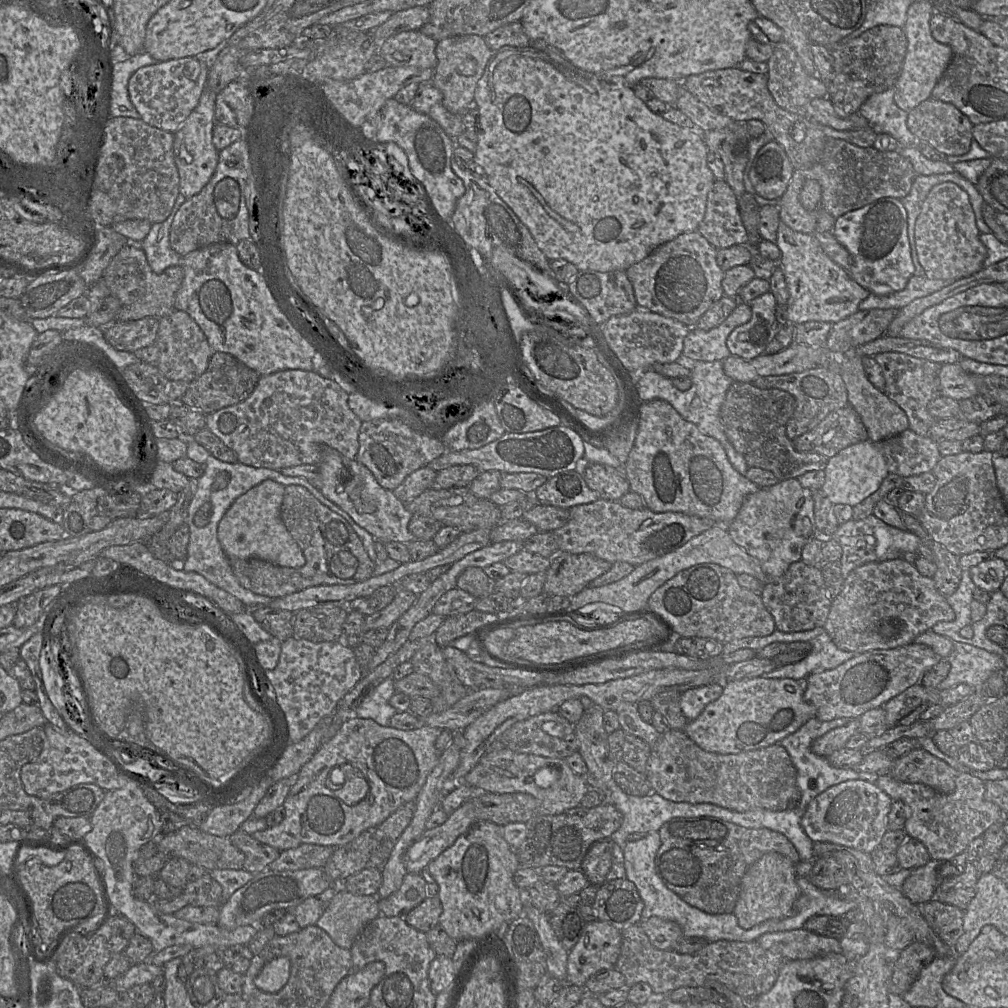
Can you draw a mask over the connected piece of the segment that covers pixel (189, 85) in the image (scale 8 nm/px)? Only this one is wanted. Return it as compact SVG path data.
M185 57L144 66L128 82L129 97L147 125L175 133L197 106L206 87L208 68L196 57Z

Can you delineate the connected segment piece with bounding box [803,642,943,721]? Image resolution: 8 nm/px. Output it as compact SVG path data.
M910 643L892 649L863 652L834 669L809 675L803 697L815 708L815 718L859 718L866 711L884 706L891 698L920 683L924 673L941 658L931 647Z

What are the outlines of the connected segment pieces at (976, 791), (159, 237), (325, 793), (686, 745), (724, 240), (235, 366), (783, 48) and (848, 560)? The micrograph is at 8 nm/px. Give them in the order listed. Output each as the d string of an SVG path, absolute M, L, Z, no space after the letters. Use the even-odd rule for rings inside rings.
M958 773L955 790L949 794L940 793L924 784L898 781L890 774L879 775L876 784L892 800L902 801L910 807L911 815L905 821L904 831L908 837L921 841L934 860L949 861L965 851L991 825L1004 818L1000 807L984 798L985 782L969 773Z
M179 194L169 217L164 222L152 224L150 232L141 242L148 264L156 274L161 274L172 266L181 266L182 256L170 246L170 228L176 213L185 201L185 197Z
M352 716L303 765L286 797L283 821L251 836L279 852L301 844L334 848L346 845L362 832L374 830L399 807L415 801L430 772L439 762L435 742L443 729L426 724L414 730L384 727L372 719ZM344 764L359 769L369 784L368 796L349 806L327 786L331 770Z
M669 728L660 733L650 747L645 776L652 791L665 799L675 802L711 803L737 812L757 809L783 811L795 807L800 800L796 768L780 743L737 754L719 754L701 749L684 731Z
M715 180L709 191L705 215L697 232L717 249L749 243L738 198L725 180Z
M215 351L205 372L189 382L185 394L181 397L181 403L206 415L244 401L254 391L259 379L257 372L230 354Z
M782 41L774 45L773 54L767 61L768 90L779 107L791 113L808 117L807 106L814 99L827 98L828 84L819 77L812 77L803 68L795 50Z
M874 514L862 520L851 519L841 524L831 538L834 538L842 548L839 563L844 578L865 563L902 558L905 553L917 553L922 543L917 535L908 530L890 526Z

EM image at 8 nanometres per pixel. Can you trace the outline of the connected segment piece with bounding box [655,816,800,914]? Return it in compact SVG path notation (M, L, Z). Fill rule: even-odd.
M711 816L671 818L658 834L657 874L687 904L709 914L733 912L742 876L764 854L777 852L795 864L800 860L793 844L779 832L746 828Z

